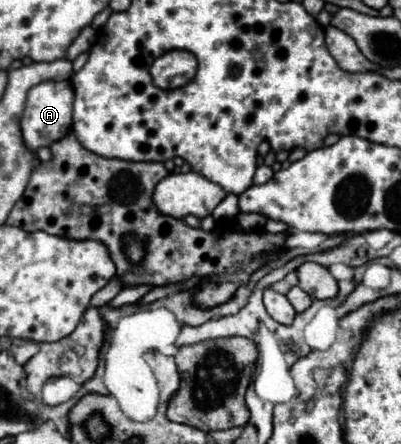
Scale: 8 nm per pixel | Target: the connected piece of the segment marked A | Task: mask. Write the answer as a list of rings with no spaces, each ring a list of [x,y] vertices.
[[[43,81],[35,85],[27,95],[27,107],[21,119],[21,131],[25,145],[33,151],[39,147],[47,147],[53,141],[65,137],[71,129],[71,115],[73,115],[73,87],[69,81]]]

